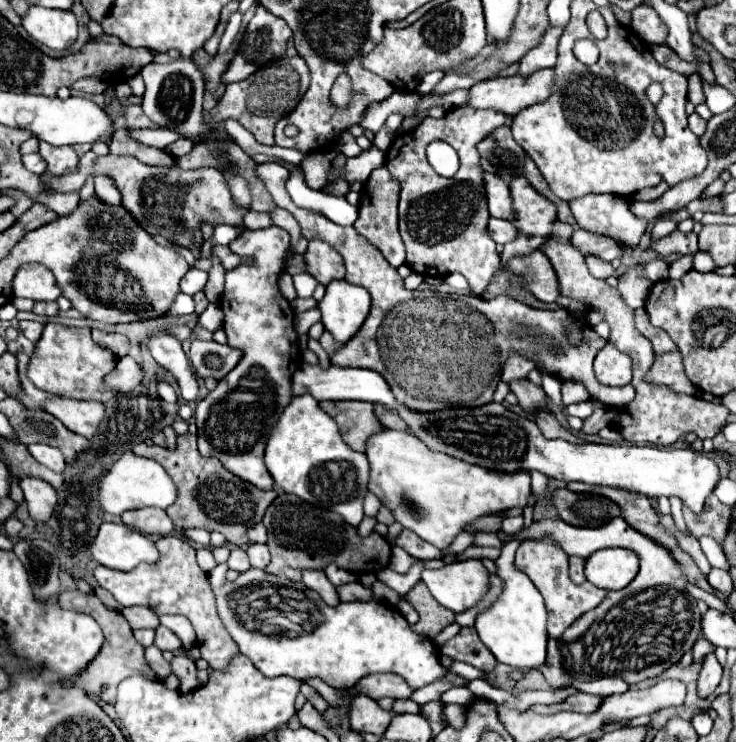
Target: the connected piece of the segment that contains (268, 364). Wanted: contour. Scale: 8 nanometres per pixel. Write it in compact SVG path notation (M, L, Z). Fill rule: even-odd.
M282 227L268 229L244 229L240 237L230 243L232 253L240 257L248 257L248 263L238 265L236 269L226 273L226 289L220 297L220 307L226 313L224 331L228 335L228 345L242 351L240 363L218 381L216 389L210 391L196 407L196 425L198 425L198 449L204 457L216 457L220 463L234 473L236 477L260 487L274 489L274 479L264 467L264 447L268 443L268 435L274 429L274 423L280 419L284 407L292 401L292 371L300 365L300 347L296 347L296 331L294 331L294 315L290 303L282 297L278 289L278 277L282 273L282 259L288 249L290 235Z

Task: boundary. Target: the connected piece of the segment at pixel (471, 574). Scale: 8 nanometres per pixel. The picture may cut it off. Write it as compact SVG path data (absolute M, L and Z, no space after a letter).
M480 559L448 563L442 569L424 569L422 581L438 603L454 613L474 607L490 591L490 573Z

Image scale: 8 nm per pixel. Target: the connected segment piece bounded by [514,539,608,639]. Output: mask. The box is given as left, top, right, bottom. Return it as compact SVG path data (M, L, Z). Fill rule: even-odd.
M528 539L522 541L518 551L516 551L516 559L514 565L516 569L528 573L528 577L532 579L532 583L540 589L540 593L546 599L546 607L548 607L548 615L550 615L550 637L552 639L560 639L560 635L576 621L580 619L580 615L584 615L586 611L598 607L606 593L604 589L594 587L592 583L582 583L576 585L572 583L568 569L562 567L562 561L568 561L568 555L564 551L560 551L560 547L556 547L556 543L552 543L552 539Z

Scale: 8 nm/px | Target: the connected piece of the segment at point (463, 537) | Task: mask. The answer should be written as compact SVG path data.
M462 531L454 539L452 545L448 549L444 550L444 556L449 553L459 554L462 553L467 547L473 545L474 534L466 531Z

